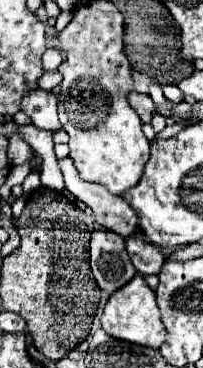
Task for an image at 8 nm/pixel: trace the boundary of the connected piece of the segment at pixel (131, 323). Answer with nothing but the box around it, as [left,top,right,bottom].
[101,274,165,348]

